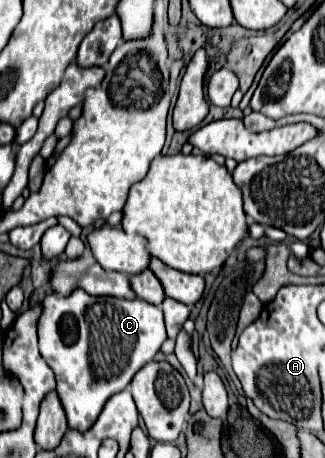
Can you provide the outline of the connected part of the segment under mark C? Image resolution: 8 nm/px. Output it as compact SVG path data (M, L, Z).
M76 288L70 296L48 294L42 300L42 314L38 318L38 342L40 354L56 374L56 392L66 412L68 428L86 432L94 426L106 400L116 392L122 392L134 378L134 374L154 360L160 346L168 340L164 326L164 312L148 304L146 300L120 300L112 296L90 296L82 288Z

